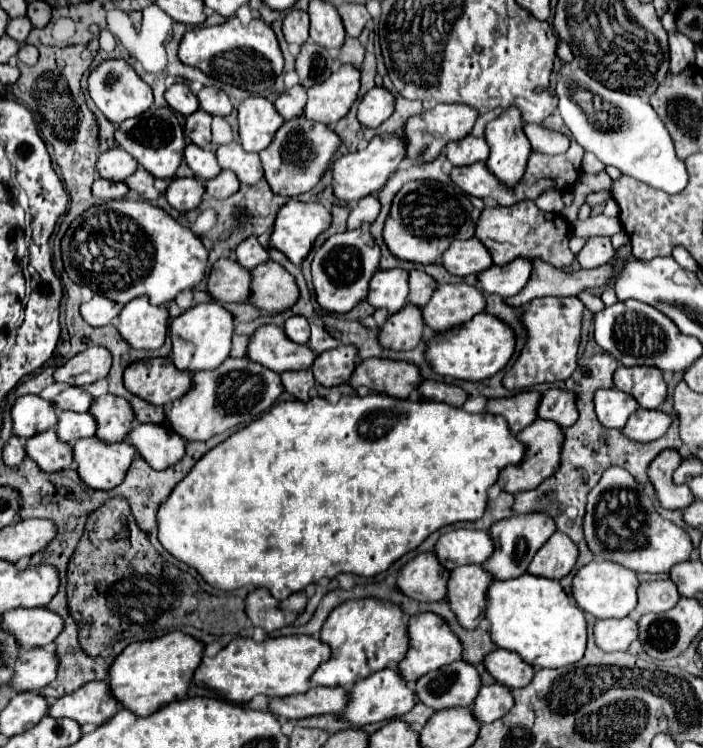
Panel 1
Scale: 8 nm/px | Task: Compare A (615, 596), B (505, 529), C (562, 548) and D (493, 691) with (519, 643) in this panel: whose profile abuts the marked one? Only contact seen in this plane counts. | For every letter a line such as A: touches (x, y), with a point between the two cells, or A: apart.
A: touches (577, 604)
B: touches (509, 578)
C: touches (542, 576)
D: apart

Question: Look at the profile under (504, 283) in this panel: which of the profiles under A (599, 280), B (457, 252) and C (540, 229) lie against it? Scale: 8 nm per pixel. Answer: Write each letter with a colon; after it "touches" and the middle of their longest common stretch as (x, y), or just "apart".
A: touches (526, 282)
B: touches (485, 269)
C: touches (512, 260)

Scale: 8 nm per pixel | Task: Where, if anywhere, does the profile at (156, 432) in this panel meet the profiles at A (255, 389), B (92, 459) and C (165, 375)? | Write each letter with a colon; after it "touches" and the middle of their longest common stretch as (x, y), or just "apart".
A: touches (176, 433)
B: touches (131, 444)
C: apart

